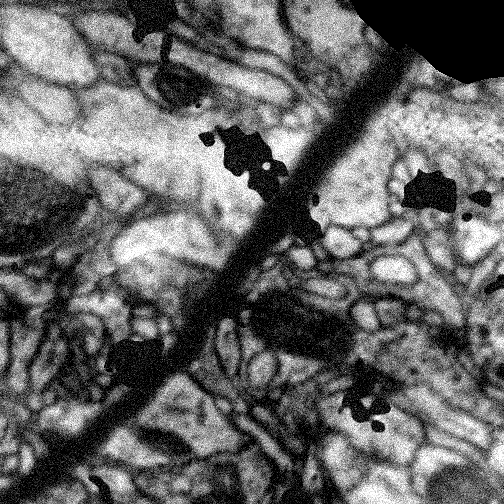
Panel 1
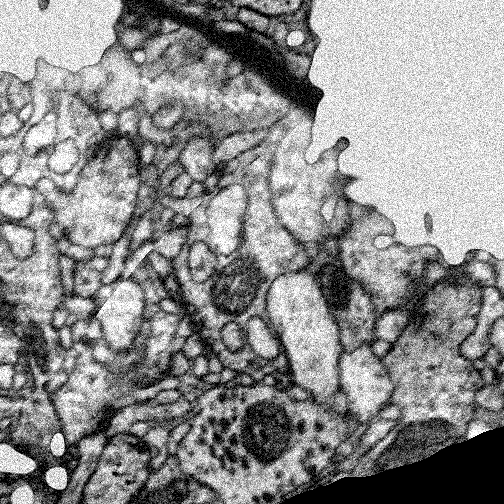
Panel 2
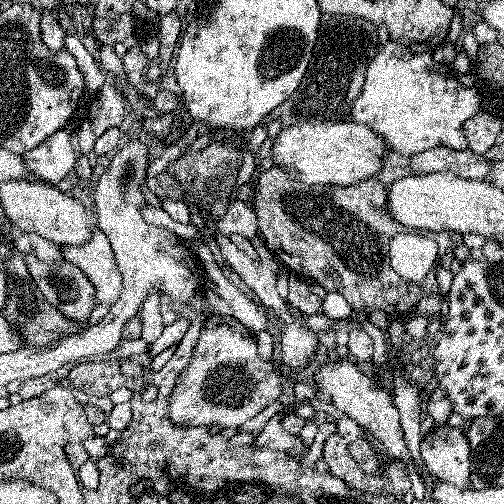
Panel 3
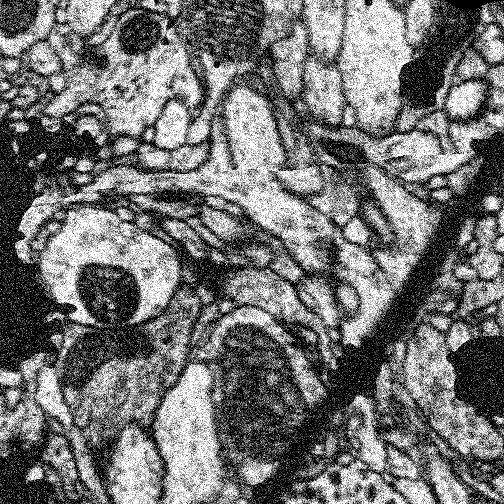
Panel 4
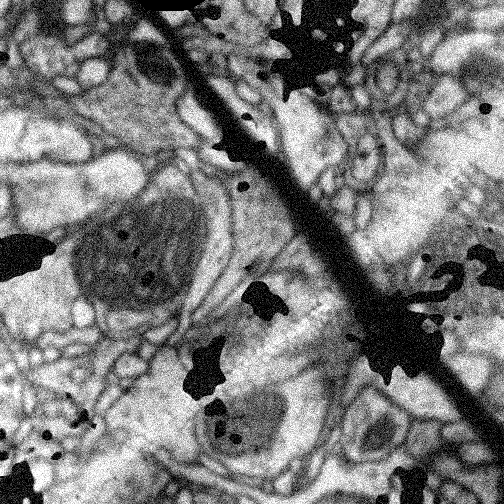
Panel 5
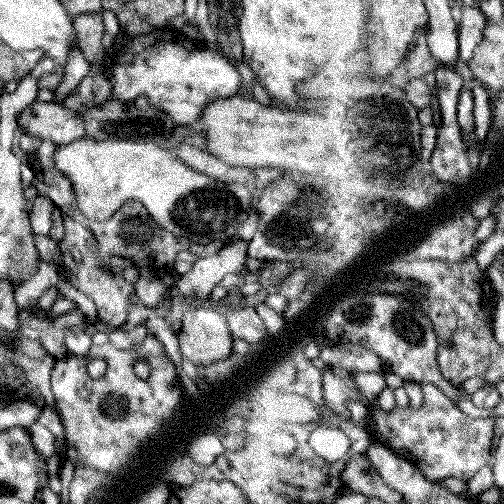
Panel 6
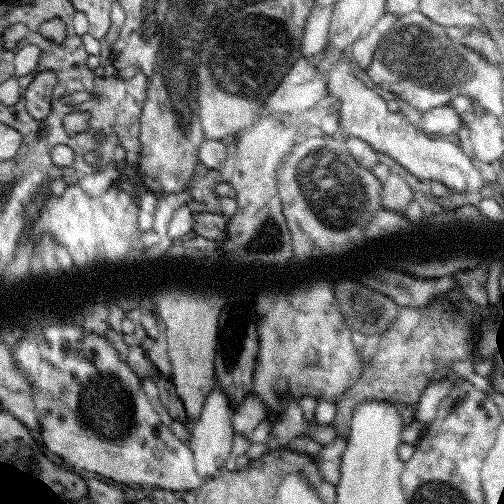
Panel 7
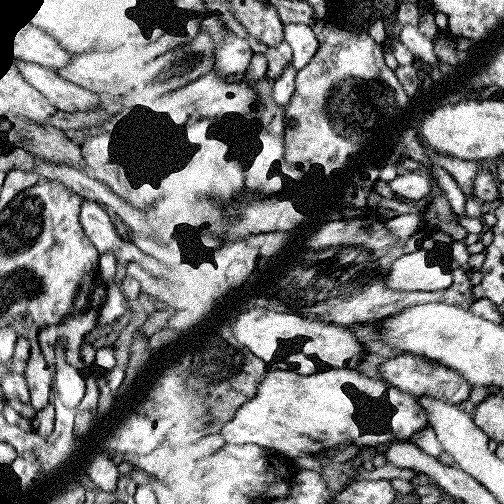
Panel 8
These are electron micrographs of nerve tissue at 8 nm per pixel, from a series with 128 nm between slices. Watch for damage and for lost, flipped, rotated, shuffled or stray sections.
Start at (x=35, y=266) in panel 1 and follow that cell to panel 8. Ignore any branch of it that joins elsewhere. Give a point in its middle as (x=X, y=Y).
(x=40, y=255)

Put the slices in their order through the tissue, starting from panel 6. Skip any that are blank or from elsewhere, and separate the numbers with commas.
6, 7, 2, 3, 8, 4, 5, 1

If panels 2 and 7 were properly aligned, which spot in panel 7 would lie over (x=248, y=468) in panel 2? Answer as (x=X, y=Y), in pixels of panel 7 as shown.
(x=69, y=423)

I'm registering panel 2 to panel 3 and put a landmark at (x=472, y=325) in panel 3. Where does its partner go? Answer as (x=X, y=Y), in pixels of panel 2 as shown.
(x=225, y=409)

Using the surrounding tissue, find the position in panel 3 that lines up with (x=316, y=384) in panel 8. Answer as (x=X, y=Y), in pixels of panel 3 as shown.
(x=401, y=124)

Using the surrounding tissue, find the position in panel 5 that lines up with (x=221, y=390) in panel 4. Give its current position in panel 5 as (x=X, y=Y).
(x=147, y=210)

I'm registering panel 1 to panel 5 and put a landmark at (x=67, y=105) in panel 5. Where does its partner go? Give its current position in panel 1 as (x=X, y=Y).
(x=312, y=489)

